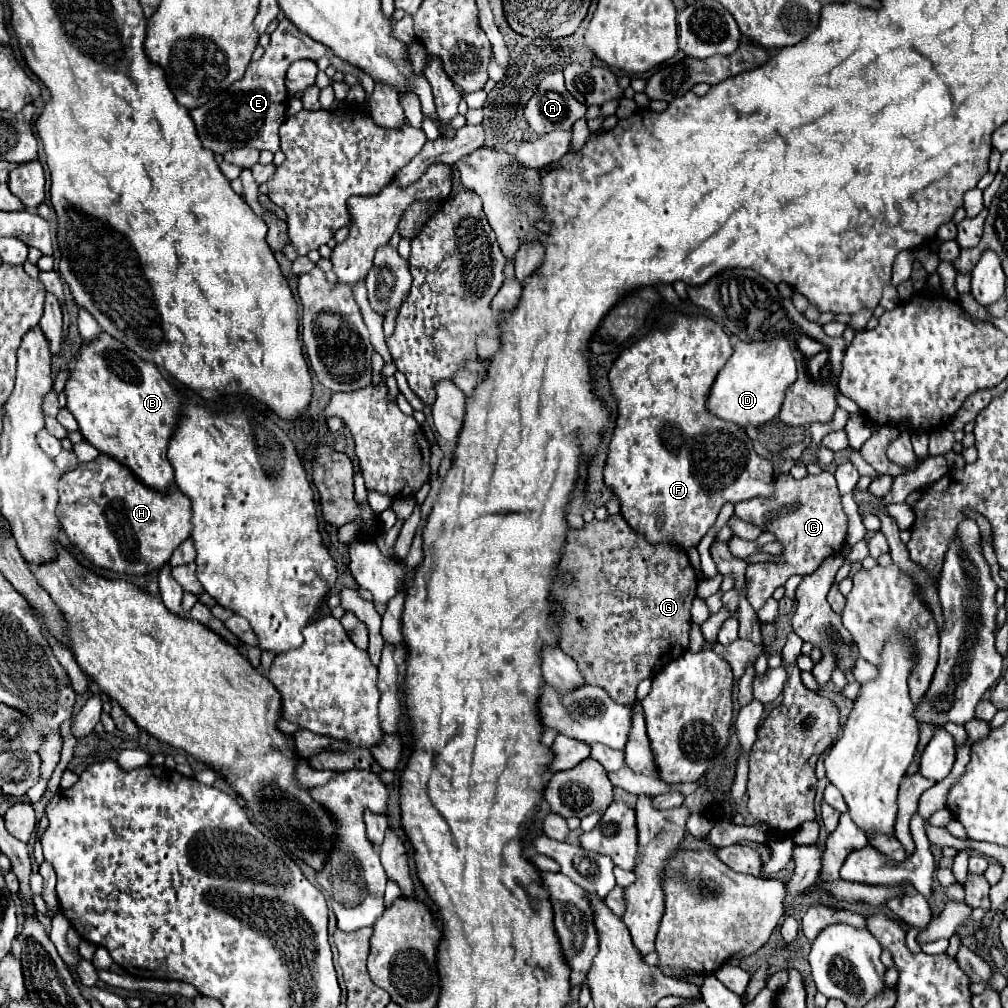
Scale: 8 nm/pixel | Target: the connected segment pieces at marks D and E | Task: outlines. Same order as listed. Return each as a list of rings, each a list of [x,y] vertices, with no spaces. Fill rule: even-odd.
[[[775,338],[765,342],[737,342],[733,356],[719,372],[707,408],[723,420],[735,422],[741,428],[753,424],[755,428],[773,420],[783,404],[787,388],[795,382],[797,370],[793,360],[793,348],[787,338]]]
[[[287,18],[279,20],[275,32],[271,34],[271,42],[265,48],[265,54],[261,60],[251,62],[245,76],[231,84],[225,92],[215,96],[205,106],[199,106],[191,110],[191,118],[197,128],[197,136],[201,144],[215,152],[225,154],[233,148],[251,146],[257,150],[279,150],[279,126],[287,118],[287,90],[275,90],[275,78],[285,78],[287,68],[301,58],[319,60],[327,54],[327,48],[315,40],[311,40],[307,34],[299,32]]]

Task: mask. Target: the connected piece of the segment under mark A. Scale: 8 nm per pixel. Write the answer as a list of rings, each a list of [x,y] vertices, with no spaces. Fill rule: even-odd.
[[[547,74],[531,100],[525,104],[525,120],[537,134],[549,134],[553,130],[571,130],[573,122],[583,118],[587,106],[579,104],[565,88],[563,74]]]

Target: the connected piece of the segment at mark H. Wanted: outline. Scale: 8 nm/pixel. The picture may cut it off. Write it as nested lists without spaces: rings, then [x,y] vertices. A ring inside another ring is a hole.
[[[107,454],[79,464],[59,480],[59,522],[71,544],[105,570],[145,576],[165,566],[173,550],[191,536],[191,500],[173,488],[169,494],[149,490],[127,466]]]

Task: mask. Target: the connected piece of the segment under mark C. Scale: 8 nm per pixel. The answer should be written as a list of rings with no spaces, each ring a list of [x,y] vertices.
[[[821,472],[819,476],[805,476],[803,480],[795,480],[791,474],[779,474],[775,480],[773,498],[743,500],[735,504],[733,514],[775,534],[785,546],[785,562],[765,562],[747,566],[747,600],[755,610],[759,610],[773,596],[773,592],[787,582],[789,576],[807,576],[815,572],[827,556],[841,552],[847,536],[847,516],[841,506],[841,496],[835,478],[829,472]]]

